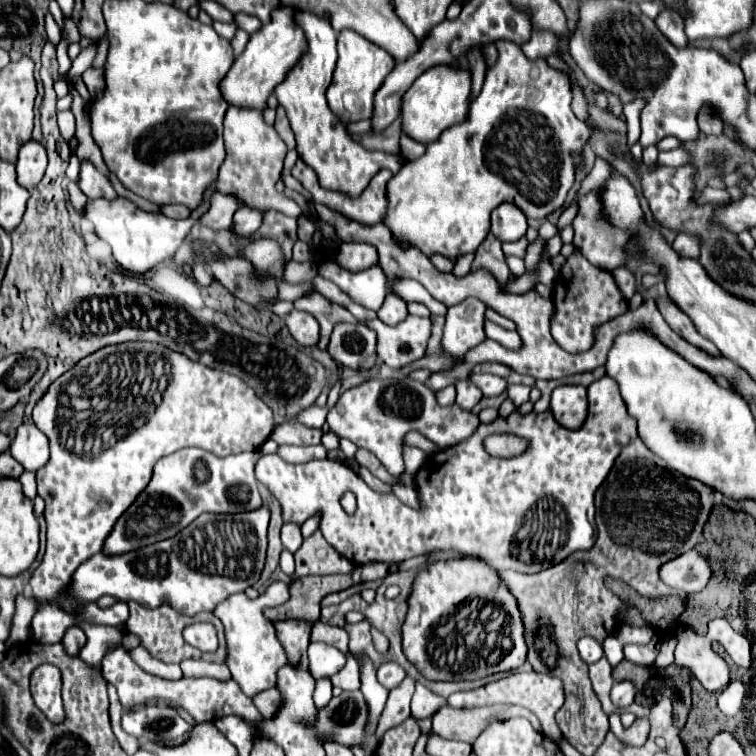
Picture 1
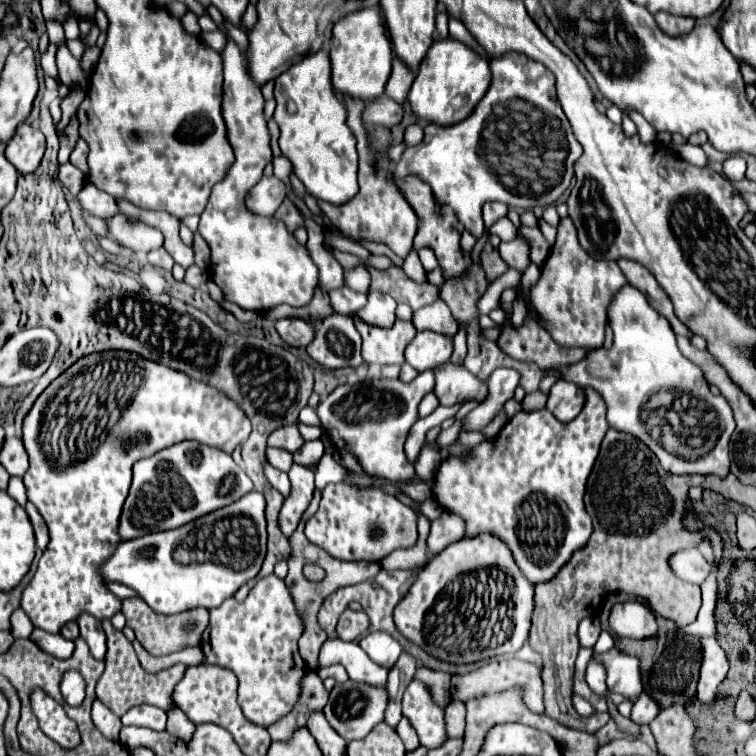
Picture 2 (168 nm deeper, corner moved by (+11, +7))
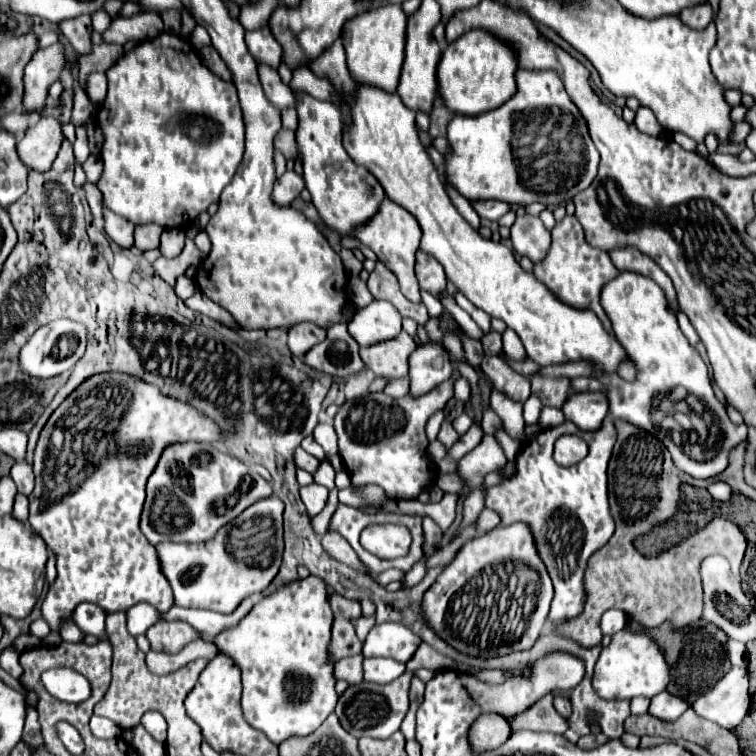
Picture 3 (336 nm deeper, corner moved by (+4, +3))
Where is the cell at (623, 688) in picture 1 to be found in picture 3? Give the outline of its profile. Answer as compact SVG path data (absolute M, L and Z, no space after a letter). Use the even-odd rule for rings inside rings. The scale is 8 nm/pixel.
M621 630L611 638L611 644L601 650L595 666L593 688L607 700L631 700L635 696L653 698L669 684L669 666L665 662L663 648L647 634Z

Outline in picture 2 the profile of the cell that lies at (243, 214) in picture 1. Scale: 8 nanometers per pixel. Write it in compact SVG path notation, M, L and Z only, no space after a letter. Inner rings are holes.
M270 176L262 178L246 196L246 208L258 216L272 216L280 202L286 198L286 186Z

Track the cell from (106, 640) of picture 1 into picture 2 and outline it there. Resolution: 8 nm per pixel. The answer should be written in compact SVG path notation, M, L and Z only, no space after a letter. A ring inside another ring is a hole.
M34 628L30 639L52 656L58 658L68 658L73 653L75 644L73 641L66 640L60 633L48 633L40 628Z

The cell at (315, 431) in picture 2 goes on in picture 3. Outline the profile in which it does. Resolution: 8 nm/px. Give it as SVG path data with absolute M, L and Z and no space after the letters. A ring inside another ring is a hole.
M307 436L301 442L301 447L309 454L315 456L318 460L326 458L324 450L317 444L313 436Z

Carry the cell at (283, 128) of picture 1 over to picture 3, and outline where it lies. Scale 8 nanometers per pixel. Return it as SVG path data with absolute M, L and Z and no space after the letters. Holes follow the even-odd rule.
M281 130L275 136L275 148L287 158L287 160L295 160L297 158L297 142L295 142L295 132L291 130Z

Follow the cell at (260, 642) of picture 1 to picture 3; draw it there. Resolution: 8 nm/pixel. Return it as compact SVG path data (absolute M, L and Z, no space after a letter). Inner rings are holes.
M315 576L291 582L285 588L265 596L235 628L221 632L215 640L217 648L229 654L243 672L241 708L245 720L253 728L261 730L277 746L291 736L313 734L337 704L339 698L335 692L337 678L333 674L333 662L329 658L331 624L333 624L329 594L331 588Z

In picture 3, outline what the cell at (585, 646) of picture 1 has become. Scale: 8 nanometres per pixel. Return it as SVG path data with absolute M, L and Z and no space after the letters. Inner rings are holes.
M607 610L601 620L601 630L603 630L603 634L613 636L615 632L623 630L625 624L627 624L627 616L621 610Z

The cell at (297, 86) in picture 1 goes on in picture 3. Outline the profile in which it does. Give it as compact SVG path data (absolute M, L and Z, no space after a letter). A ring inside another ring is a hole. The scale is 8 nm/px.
M307 94L297 96L297 150L303 160L303 178L307 190L311 192L313 204L323 218L323 222L337 230L339 234L353 236L355 228L367 224L385 200L385 190L377 178L363 166L357 166L345 152L341 144L343 122L349 120L349 110L345 106L335 106L331 102L315 100Z

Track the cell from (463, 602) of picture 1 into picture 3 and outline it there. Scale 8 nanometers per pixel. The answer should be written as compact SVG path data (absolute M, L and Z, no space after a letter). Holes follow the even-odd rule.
M523 522L511 526L499 526L491 532L469 540L455 560L445 566L441 576L423 596L423 614L427 622L435 626L439 638L455 646L459 652L471 656L503 656L515 650L527 650L535 644L537 636L549 614L549 604L553 600L553 584L545 562L537 552L531 528Z

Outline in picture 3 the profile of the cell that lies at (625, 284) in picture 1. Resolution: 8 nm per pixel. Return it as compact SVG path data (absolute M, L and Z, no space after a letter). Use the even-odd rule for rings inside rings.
M613 248L611 250L611 260L613 264L617 266L617 270L629 270L629 272L639 272L643 276L651 276L665 292L667 300L669 300L669 306L675 310L677 308L677 300L675 300L675 290L673 290L673 284L671 284L671 278L655 264L653 258L649 258L647 254L643 254L641 250L637 248Z

